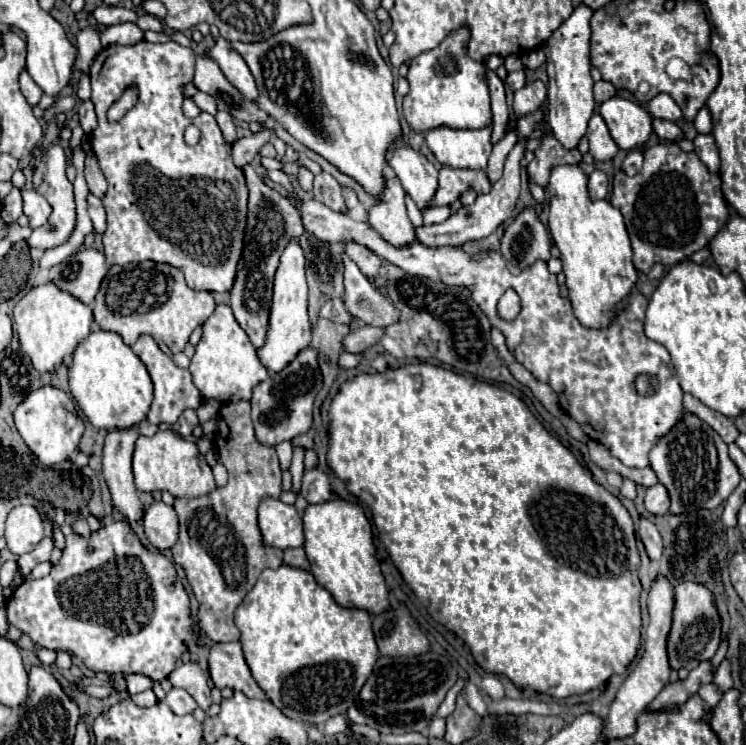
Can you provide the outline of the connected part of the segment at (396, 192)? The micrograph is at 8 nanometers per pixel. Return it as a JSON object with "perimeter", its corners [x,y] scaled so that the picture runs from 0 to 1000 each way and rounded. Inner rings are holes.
{"perimeter":[[[531,236],[515,239],[515,258],[493,282],[493,301],[523,328],[542,330],[558,322],[542,277],[542,255]]]}

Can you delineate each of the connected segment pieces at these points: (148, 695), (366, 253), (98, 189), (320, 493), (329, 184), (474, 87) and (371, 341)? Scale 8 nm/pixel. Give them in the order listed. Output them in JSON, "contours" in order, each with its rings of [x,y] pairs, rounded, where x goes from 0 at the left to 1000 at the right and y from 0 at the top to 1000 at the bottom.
{"contours":[[[[196,926],[196,929],[190,929],[190,932],[177,934],[177,942],[180,942],[182,948],[188,948],[188,950],[198,950],[198,948],[206,948],[206,945],[212,942],[212,937],[206,934],[204,926]]],[[[466,325],[464,328],[464,341],[472,352],[477,352],[477,357],[488,365],[488,370],[493,370],[499,376],[507,373],[507,362],[509,362],[512,349],[501,338],[496,338],[493,333],[488,333],[477,325]]],[[[118,204],[115,207],[115,226],[113,226],[113,234],[115,234],[115,247],[118,247],[118,255],[137,266],[139,258],[142,258],[142,239],[131,223],[131,215],[126,209],[126,204]]],[[[421,626],[418,631],[410,631],[405,642],[402,663],[413,671],[413,677],[429,677],[445,668],[445,658],[442,658],[437,634],[432,634],[426,626]]],[[[432,231],[426,236],[421,236],[421,255],[418,255],[418,266],[437,274],[440,279],[445,279],[448,285],[466,285],[464,271],[458,266],[458,252],[456,247],[448,242],[445,234]]],[[[609,43],[590,62],[566,70],[550,86],[544,102],[550,123],[542,129],[539,150],[555,177],[571,177],[576,172],[649,172],[660,161],[657,126],[649,102],[649,86],[633,81],[625,67],[625,46]]],[[[483,438],[480,443],[469,446],[461,454],[461,470],[464,472],[488,472],[491,467],[499,467],[501,462],[507,462],[512,451],[515,451],[515,440]]]]}

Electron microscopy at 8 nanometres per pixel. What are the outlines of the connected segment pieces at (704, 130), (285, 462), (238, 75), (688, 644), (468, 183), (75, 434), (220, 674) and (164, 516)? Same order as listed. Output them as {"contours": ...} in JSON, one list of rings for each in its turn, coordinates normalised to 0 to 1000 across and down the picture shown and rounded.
{"contours":[[[[944,142],[938,150],[936,150],[936,156],[930,158],[930,169],[933,169],[933,174],[938,177],[938,180],[949,180],[952,174],[954,174],[954,156],[952,156],[952,148]]],[[[386,591],[370,596],[370,609],[373,609],[378,631],[383,631],[389,626],[389,617],[391,617],[391,596]]],[[[290,51],[287,62],[282,64],[282,78],[295,89],[300,102],[335,134],[346,132],[343,110],[338,105],[335,91],[327,86],[327,78],[311,64],[311,59],[300,51]]],[[[909,781],[903,789],[903,835],[895,854],[895,881],[898,894],[903,899],[912,897],[933,897],[941,886],[952,886],[965,864],[968,854],[968,832],[960,816],[960,800],[952,795],[952,789],[941,781]]],[[[592,223],[587,234],[587,244],[590,247],[576,277],[603,277],[627,252],[633,252],[638,260],[649,260],[660,255],[660,244],[654,242],[651,228]]],[[[67,515],[54,518],[51,523],[40,526],[19,550],[19,566],[38,596],[38,601],[48,609],[48,615],[59,626],[72,626],[83,617],[88,617],[107,596],[107,588],[113,583],[113,566],[102,553],[99,537],[83,526],[80,521],[72,521]]],[[[306,862],[306,864],[287,864],[282,870],[282,883],[279,891],[284,897],[284,913],[290,923],[311,923],[314,929],[324,929],[332,937],[346,937],[346,940],[359,940],[354,926],[343,918],[327,878],[324,867],[319,862]]],[[[206,671],[193,687],[193,714],[206,736],[231,736],[239,722],[239,695],[233,682],[217,671]]]]}

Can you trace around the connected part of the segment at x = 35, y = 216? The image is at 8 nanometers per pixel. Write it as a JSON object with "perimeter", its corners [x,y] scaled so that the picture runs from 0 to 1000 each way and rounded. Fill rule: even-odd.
{"perimeter":[[[29,255],[32,266],[32,287],[40,295],[40,306],[54,306],[64,298],[64,290],[70,287],[70,277],[59,263],[54,263],[48,255]]]}

